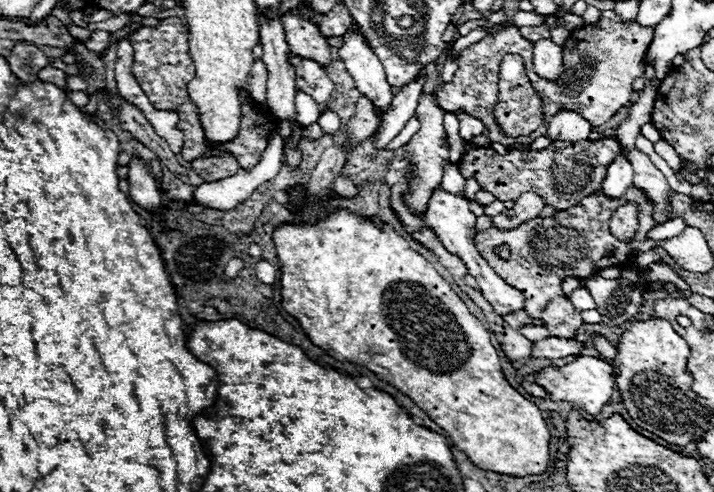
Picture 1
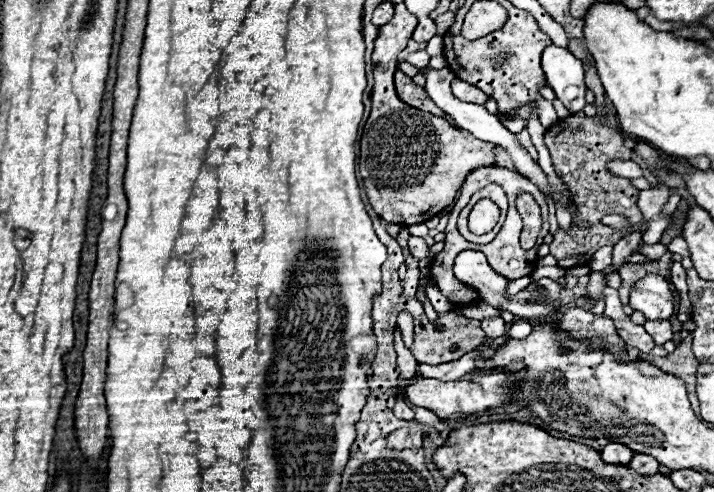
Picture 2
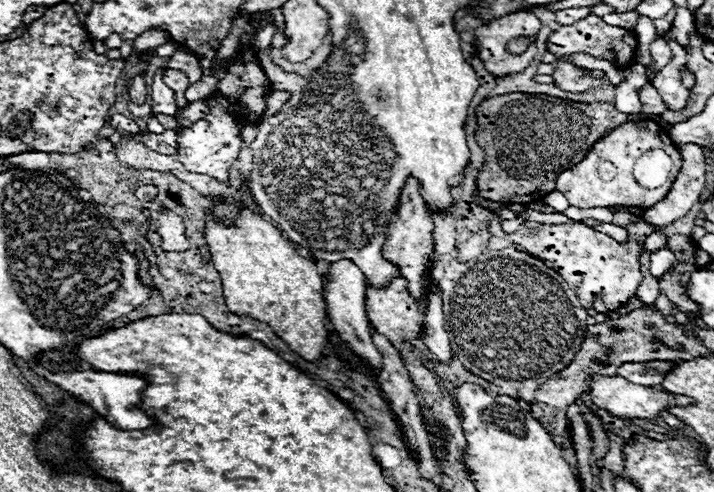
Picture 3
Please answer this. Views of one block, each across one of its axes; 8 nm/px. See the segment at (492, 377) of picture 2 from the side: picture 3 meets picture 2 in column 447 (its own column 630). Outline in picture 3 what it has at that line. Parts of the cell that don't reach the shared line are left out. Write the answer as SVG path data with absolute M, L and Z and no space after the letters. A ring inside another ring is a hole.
M594 376L592 386L590 386L588 392L590 392L594 404L598 404L600 408L604 408L604 410L608 410L608 412L612 412L614 416L620 416L620 418L654 420L654 418L658 418L660 412L666 412L670 406L694 404L692 398L670 394L670 392L664 392L660 388L638 386L638 384L632 384L632 382L628 382L626 378L620 378L620 376Z

